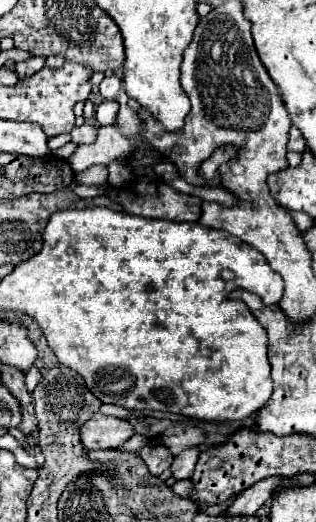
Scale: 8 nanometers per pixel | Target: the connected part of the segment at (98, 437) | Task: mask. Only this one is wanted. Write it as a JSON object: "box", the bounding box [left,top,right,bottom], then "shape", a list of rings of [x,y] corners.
{"box":[80,412,136,448],"shape":[[[100,412],[92,414],[92,418],[80,428],[84,448],[116,448],[134,434],[136,432],[128,420],[104,416]]]}

